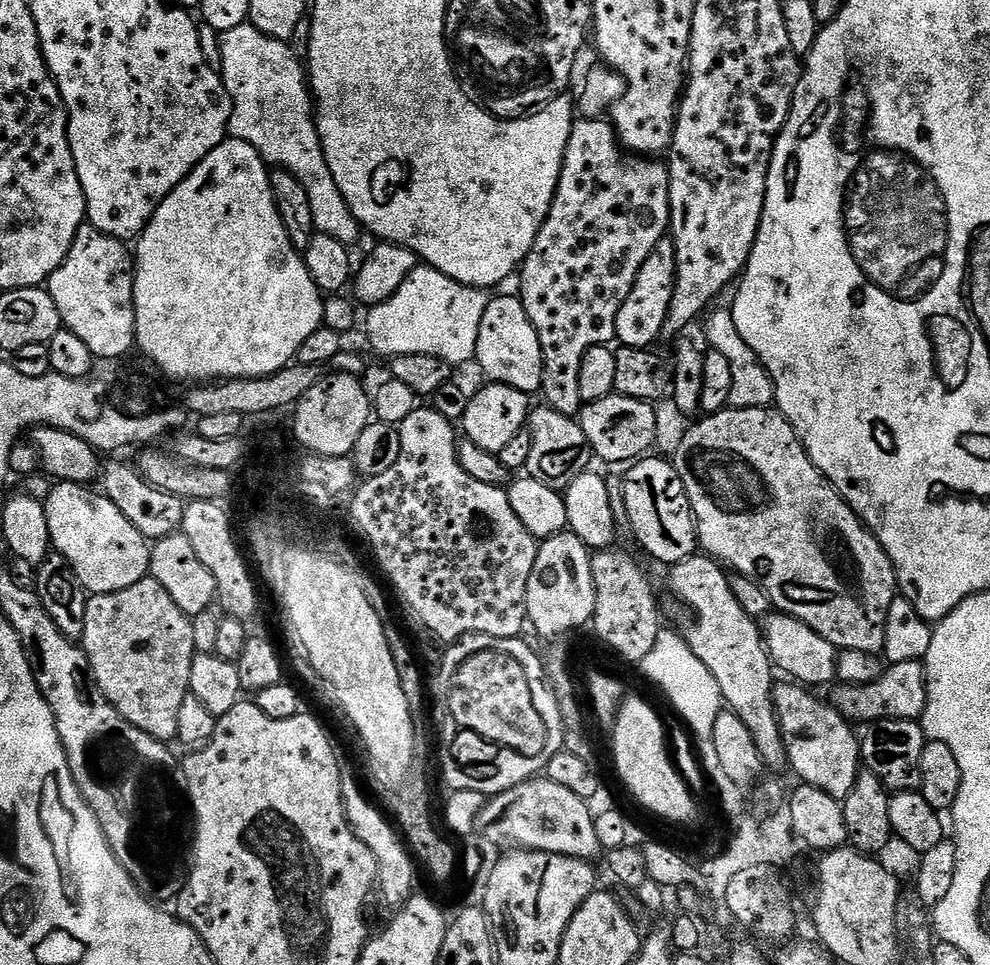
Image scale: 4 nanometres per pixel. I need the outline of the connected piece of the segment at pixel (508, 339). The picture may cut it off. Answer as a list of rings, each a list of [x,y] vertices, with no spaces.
[[[493,295],[486,306],[486,314],[482,314],[482,326],[478,326],[478,346],[476,347],[475,363],[480,364],[482,371],[488,375],[487,379],[493,384],[505,384],[519,392],[536,394],[540,392],[540,383],[544,374],[544,359],[542,346],[538,342],[538,334],[522,306],[519,295]]]

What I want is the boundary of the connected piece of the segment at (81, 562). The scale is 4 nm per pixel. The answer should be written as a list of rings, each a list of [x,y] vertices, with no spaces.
[[[53,483],[43,501],[46,522],[50,526],[53,549],[70,562],[72,572],[78,574],[85,592],[99,594],[117,592],[134,586],[134,582],[149,575],[149,541],[110,502],[107,496],[83,484]]]

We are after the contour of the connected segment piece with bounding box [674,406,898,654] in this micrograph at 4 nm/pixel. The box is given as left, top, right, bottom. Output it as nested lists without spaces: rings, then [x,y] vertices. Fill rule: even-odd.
[[[731,406],[700,419],[697,419],[695,421],[697,424],[681,438],[680,445],[676,448],[676,460],[674,459],[676,473],[678,478],[682,478],[682,486],[686,490],[692,507],[692,516],[696,520],[696,539],[699,547],[721,565],[727,566],[733,572],[741,572],[755,584],[760,584],[762,590],[766,590],[766,594],[772,600],[775,611],[784,612],[787,616],[793,616],[803,624],[808,624],[810,630],[826,638],[826,642],[833,644],[836,649],[862,650],[873,654],[883,653],[886,638],[884,629],[886,614],[890,610],[890,602],[898,596],[896,572],[892,569],[886,550],[876,541],[876,535],[865,528],[863,520],[856,515],[855,510],[840,497],[840,493],[816,469],[804,448],[804,443],[796,437],[796,432],[790,426],[788,419],[775,407],[734,408]]]

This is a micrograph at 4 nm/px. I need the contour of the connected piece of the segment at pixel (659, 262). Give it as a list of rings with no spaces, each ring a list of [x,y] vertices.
[[[671,239],[660,241],[659,249],[642,262],[642,270],[638,270],[638,278],[626,298],[622,302],[622,310],[618,310],[616,323],[616,340],[626,348],[651,349],[657,339],[661,339],[666,314],[672,305],[672,286],[676,279],[676,247]]]

